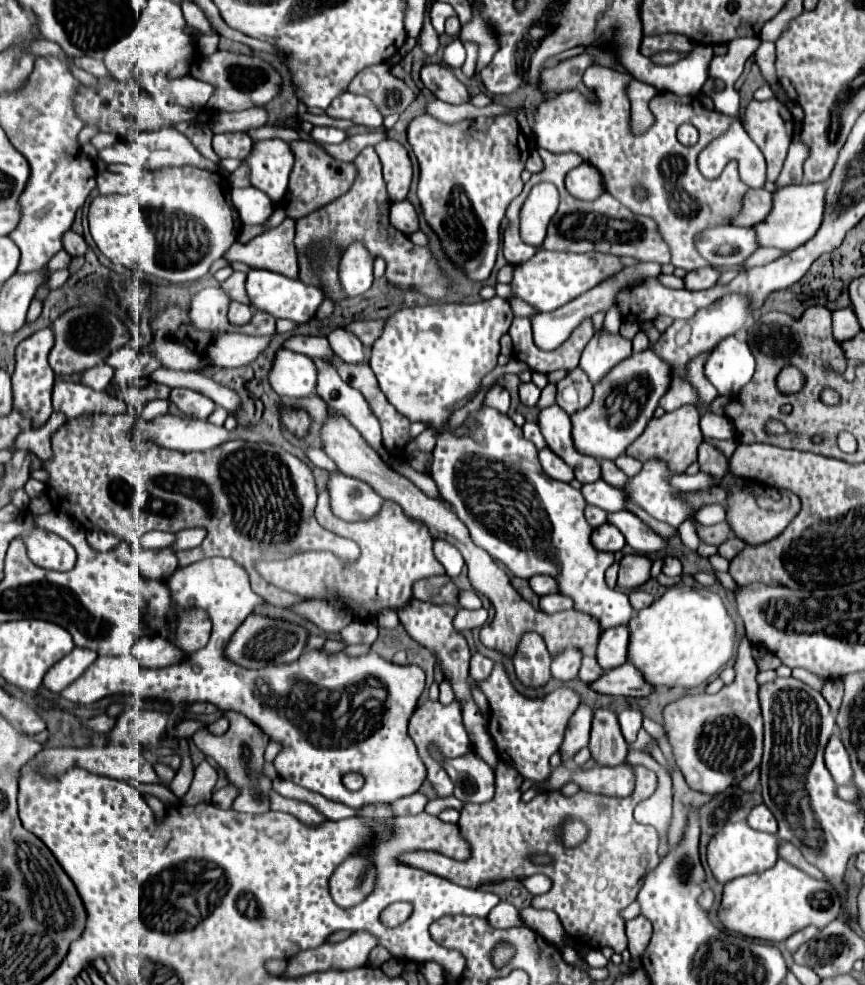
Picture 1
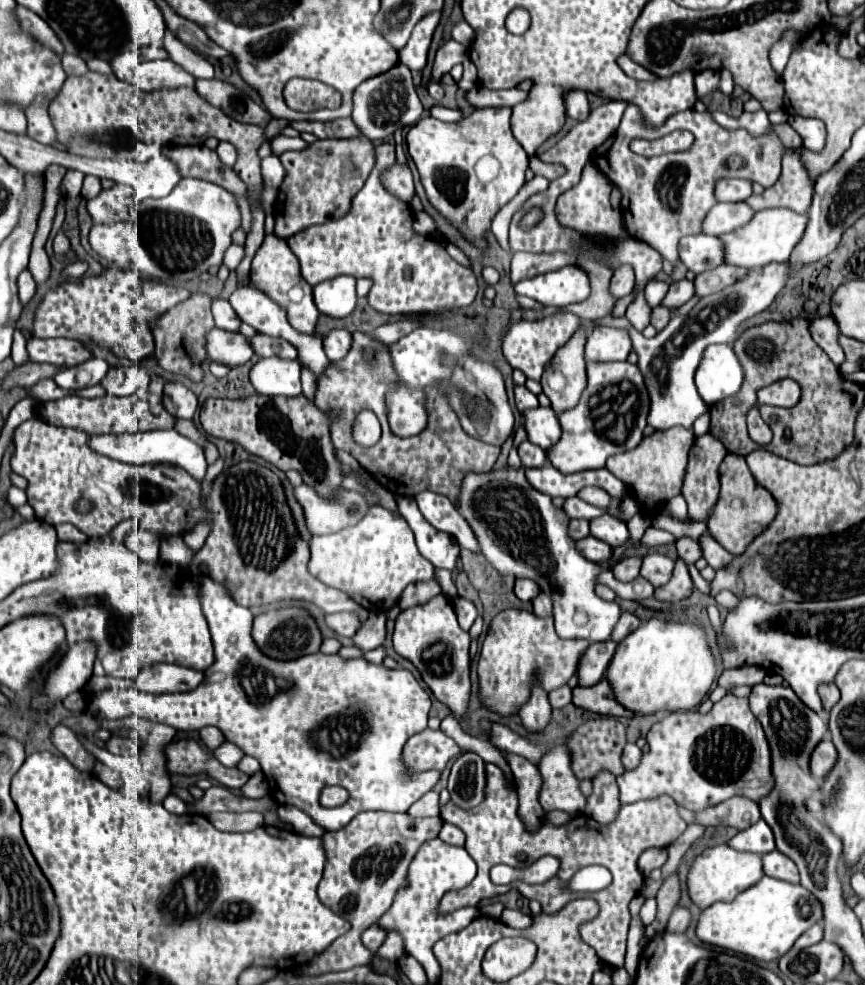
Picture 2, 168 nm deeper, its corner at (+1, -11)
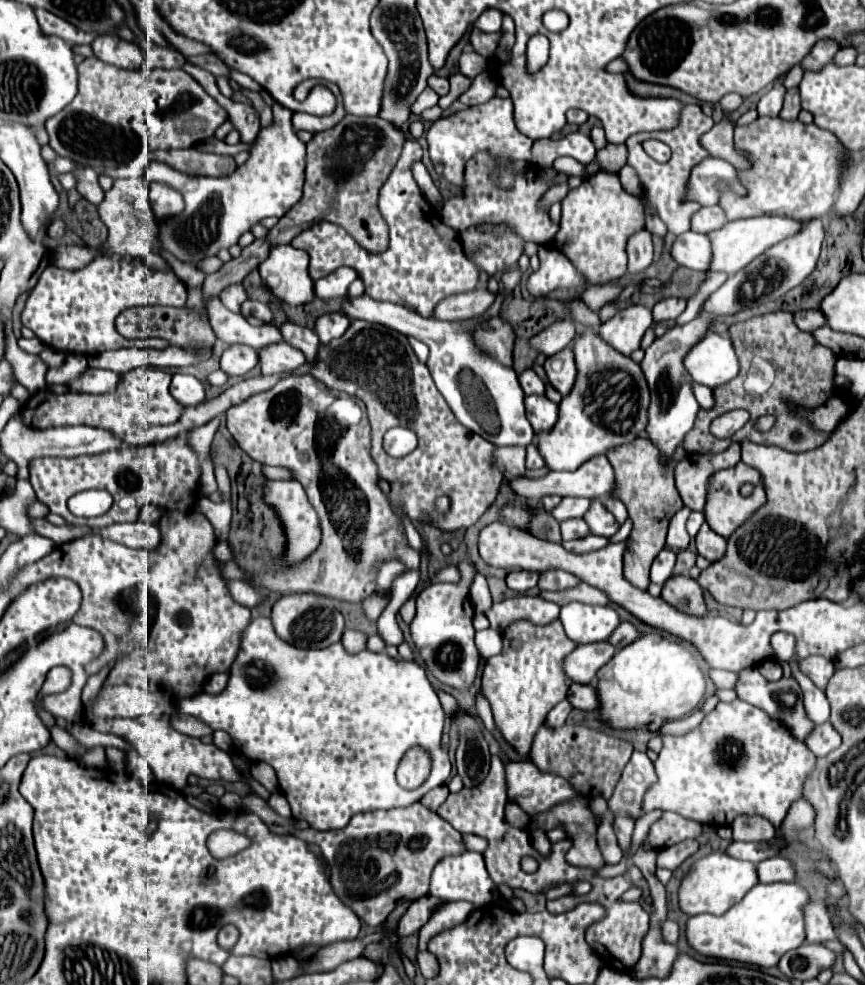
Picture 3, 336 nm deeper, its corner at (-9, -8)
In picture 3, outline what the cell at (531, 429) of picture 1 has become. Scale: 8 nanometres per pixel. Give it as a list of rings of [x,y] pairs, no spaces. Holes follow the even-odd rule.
[[[536,442],[528,444],[528,446],[526,446],[526,450],[528,450],[528,454],[526,454],[526,466],[528,466],[528,468],[544,468],[544,466],[546,466],[544,458],[542,458],[542,456],[540,456],[540,452],[538,452]]]

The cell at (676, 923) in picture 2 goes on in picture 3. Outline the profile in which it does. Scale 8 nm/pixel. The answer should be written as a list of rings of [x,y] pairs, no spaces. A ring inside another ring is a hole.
[[[666,920],[666,924],[662,924],[662,934],[664,934],[664,940],[670,942],[670,944],[676,944],[678,938],[680,938],[680,926],[672,920]]]

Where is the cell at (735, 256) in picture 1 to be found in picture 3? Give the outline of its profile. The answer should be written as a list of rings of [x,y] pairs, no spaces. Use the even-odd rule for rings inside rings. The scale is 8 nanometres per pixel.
[[[692,230],[684,232],[674,242],[672,256],[684,268],[706,272],[710,268],[710,260],[712,260],[710,238],[706,234],[698,234],[698,232],[692,232]]]

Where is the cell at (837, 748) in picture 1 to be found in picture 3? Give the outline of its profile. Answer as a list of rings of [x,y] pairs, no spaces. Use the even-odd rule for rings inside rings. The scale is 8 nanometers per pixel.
[[[826,722],[816,726],[814,732],[810,732],[810,736],[804,742],[814,752],[814,756],[820,758],[820,756],[828,756],[832,750],[840,746],[840,734],[834,730],[830,722]]]

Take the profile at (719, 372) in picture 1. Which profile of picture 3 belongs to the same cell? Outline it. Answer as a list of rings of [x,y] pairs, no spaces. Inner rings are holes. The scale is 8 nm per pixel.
[[[710,332],[710,336],[706,336],[702,344],[696,344],[690,350],[690,356],[686,356],[686,370],[698,384],[708,388],[718,388],[730,382],[740,372],[732,340],[728,336]]]

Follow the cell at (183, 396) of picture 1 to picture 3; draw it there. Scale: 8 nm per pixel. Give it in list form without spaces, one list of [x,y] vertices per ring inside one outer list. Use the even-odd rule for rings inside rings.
[[[174,374],[170,394],[184,406],[196,406],[204,402],[204,384],[190,374]]]

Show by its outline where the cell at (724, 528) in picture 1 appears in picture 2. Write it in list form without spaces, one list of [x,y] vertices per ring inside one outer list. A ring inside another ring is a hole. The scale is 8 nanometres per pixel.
[[[690,537],[678,539],[676,541],[676,549],[678,549],[678,557],[684,559],[686,565],[692,565],[692,563],[696,563],[702,557],[702,551],[698,547],[698,541],[696,539],[690,539]]]

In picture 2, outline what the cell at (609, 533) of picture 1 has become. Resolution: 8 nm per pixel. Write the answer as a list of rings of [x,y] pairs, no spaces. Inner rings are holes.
[[[586,537],[576,541],[576,549],[580,555],[584,555],[588,561],[606,561],[612,555],[612,547],[596,537]]]

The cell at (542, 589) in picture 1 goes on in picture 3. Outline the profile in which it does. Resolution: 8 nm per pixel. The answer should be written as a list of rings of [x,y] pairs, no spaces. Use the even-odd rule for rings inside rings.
[[[516,570],[516,572],[510,572],[510,574],[506,576],[506,584],[508,584],[508,588],[512,588],[514,592],[526,594],[526,592],[530,592],[532,588],[536,588],[538,578],[540,578],[540,574],[538,574],[538,572]]]

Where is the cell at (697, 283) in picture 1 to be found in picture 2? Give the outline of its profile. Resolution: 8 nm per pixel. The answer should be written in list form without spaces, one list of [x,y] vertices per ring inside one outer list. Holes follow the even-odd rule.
[[[682,279],[682,281],[676,281],[676,283],[670,285],[670,291],[666,293],[666,297],[662,299],[660,305],[664,305],[666,309],[680,307],[680,305],[684,305],[690,297],[694,297],[694,285],[692,285],[692,281]]]

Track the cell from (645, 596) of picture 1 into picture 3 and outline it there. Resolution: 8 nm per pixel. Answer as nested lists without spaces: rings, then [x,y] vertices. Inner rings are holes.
[[[622,622],[622,624],[614,630],[614,634],[610,636],[610,642],[616,646],[616,650],[620,650],[620,648],[624,648],[626,644],[634,642],[636,638],[638,638],[636,626],[630,624],[630,622]]]

